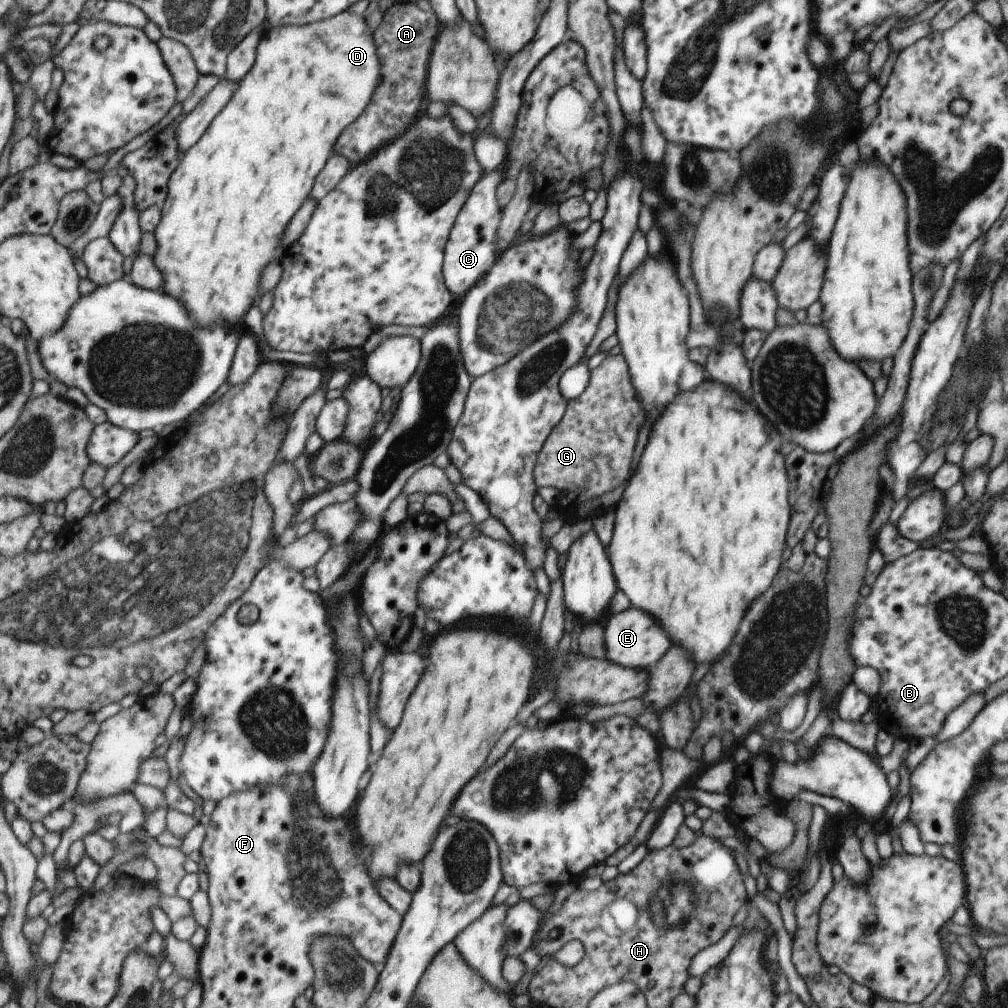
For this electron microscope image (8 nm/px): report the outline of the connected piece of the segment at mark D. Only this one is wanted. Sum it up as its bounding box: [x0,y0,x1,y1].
[153,12,382,326]

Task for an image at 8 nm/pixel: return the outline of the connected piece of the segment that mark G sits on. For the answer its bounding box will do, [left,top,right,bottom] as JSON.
[534,354,643,508]

